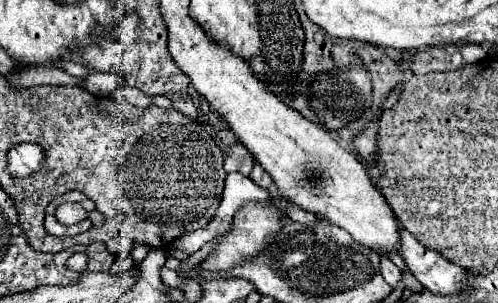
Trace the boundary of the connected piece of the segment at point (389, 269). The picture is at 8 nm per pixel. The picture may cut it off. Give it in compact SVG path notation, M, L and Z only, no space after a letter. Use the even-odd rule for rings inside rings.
M381 257L381 273L383 273L383 279L391 285L391 287L399 287L399 281L401 281L401 271L399 271L399 267L393 263L393 261L389 261L389 259L385 259L385 257Z

